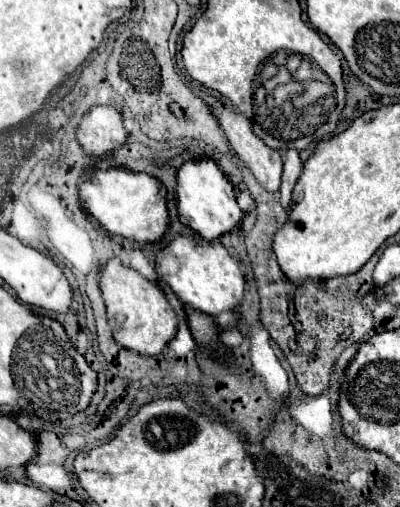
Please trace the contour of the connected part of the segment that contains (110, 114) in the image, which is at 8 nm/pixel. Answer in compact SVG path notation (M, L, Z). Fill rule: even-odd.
M94 106L78 126L78 142L92 156L102 156L122 146L126 138L122 114L114 106Z

